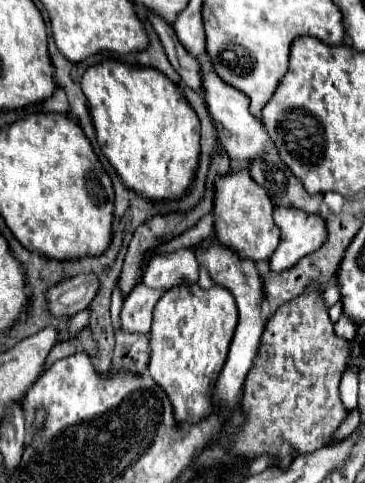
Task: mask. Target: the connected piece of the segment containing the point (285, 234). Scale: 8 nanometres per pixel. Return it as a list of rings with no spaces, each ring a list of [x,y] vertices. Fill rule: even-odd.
[[[275,208],[273,220],[281,230],[281,242],[269,258],[269,268],[273,272],[293,268],[303,256],[317,250],[327,238],[325,220],[321,216],[311,216],[301,210]]]

